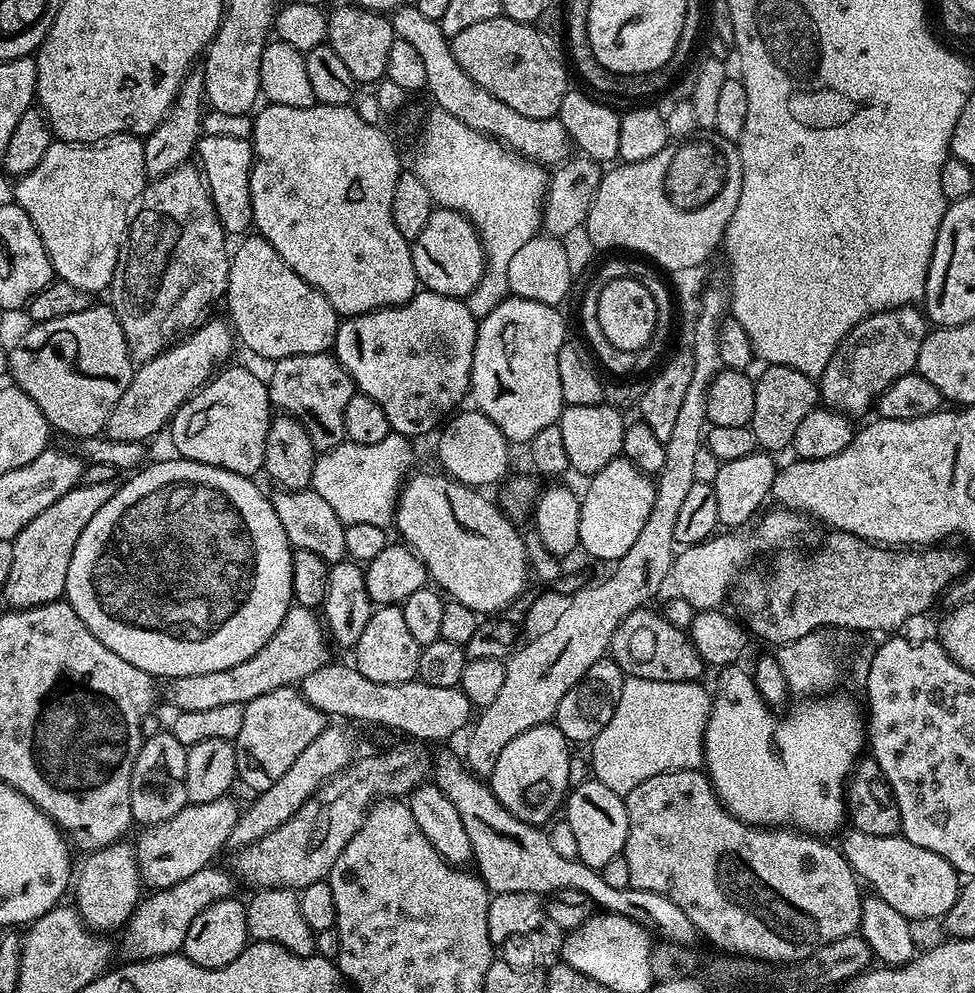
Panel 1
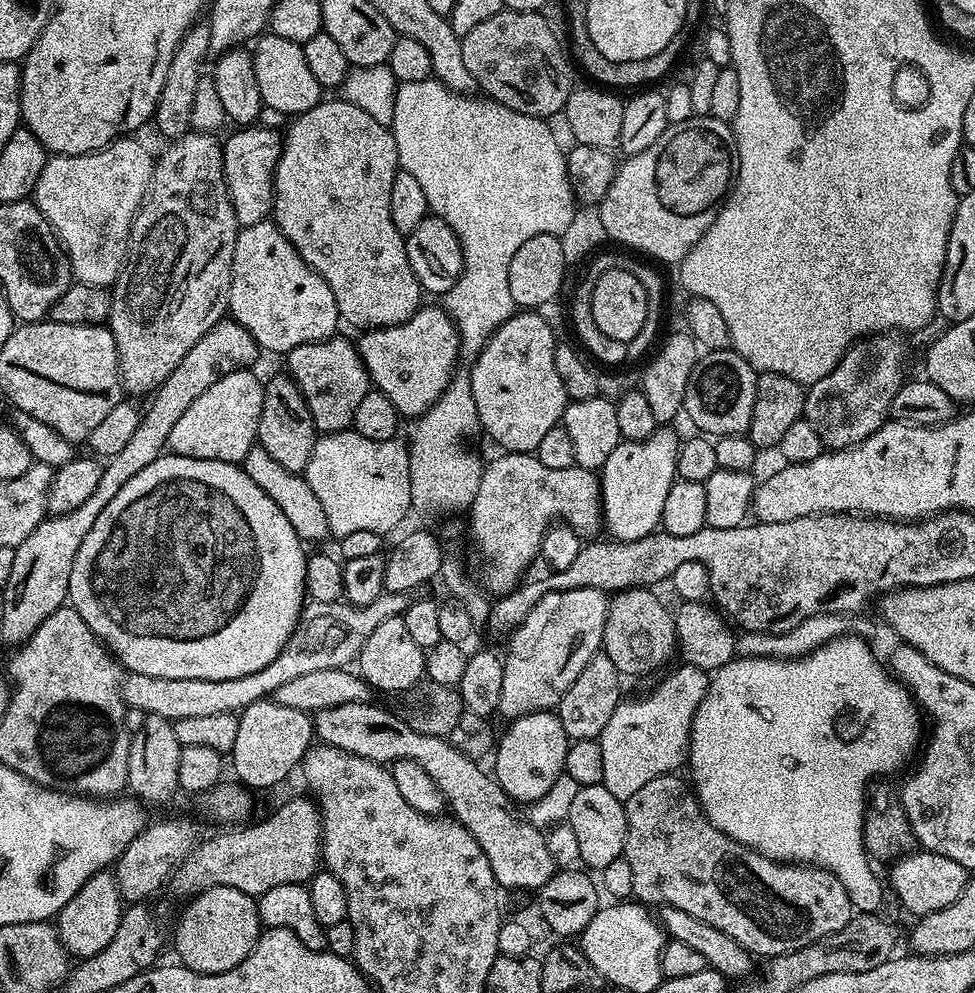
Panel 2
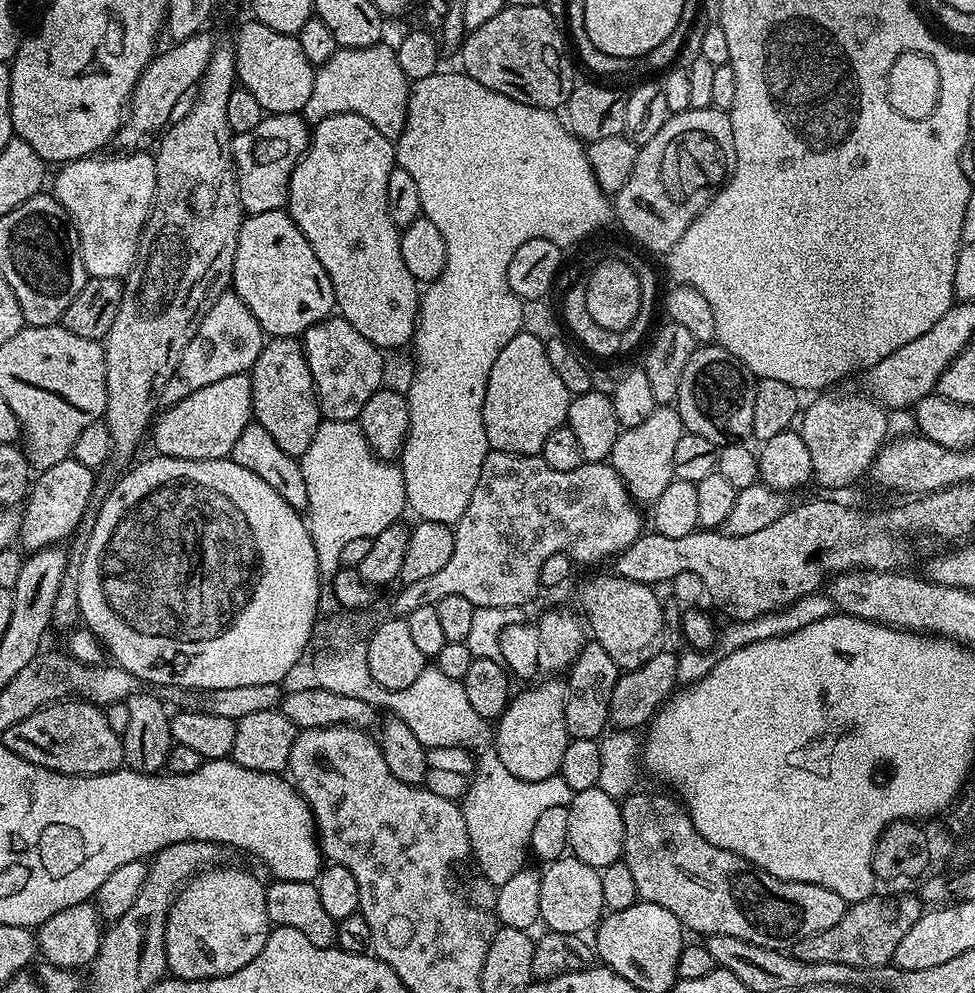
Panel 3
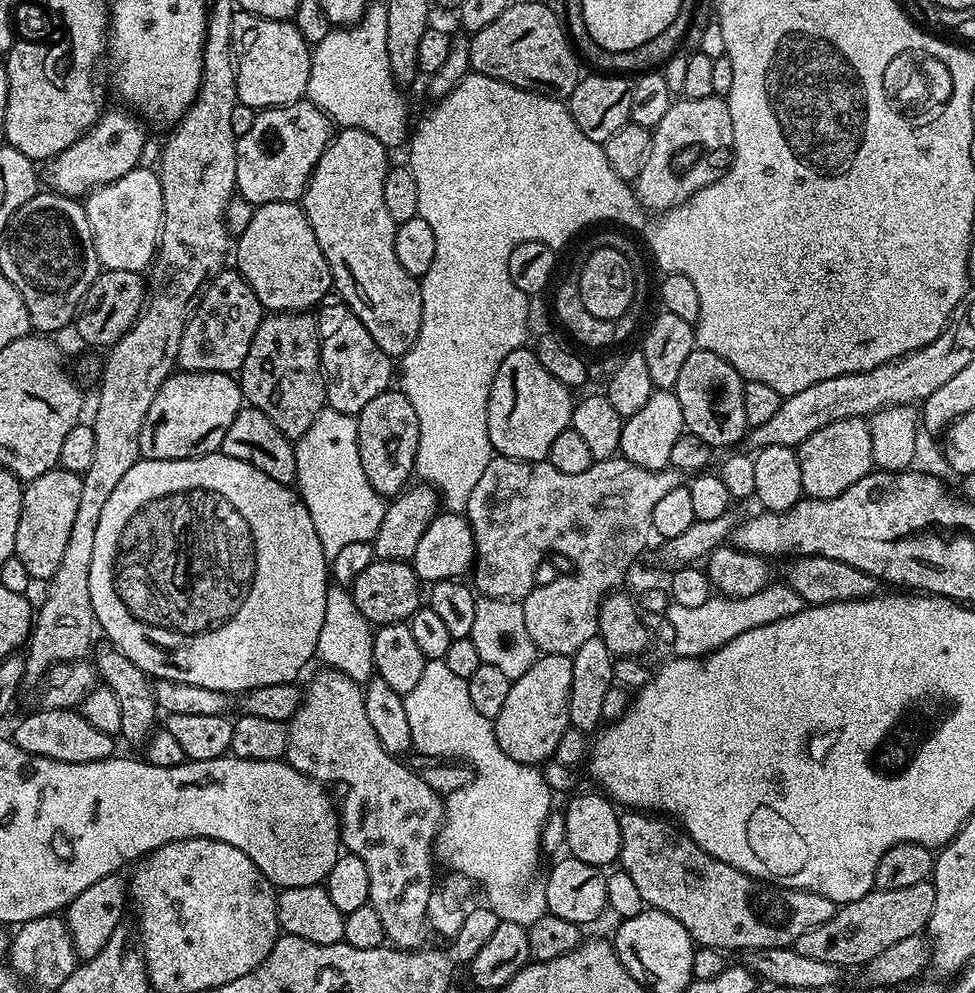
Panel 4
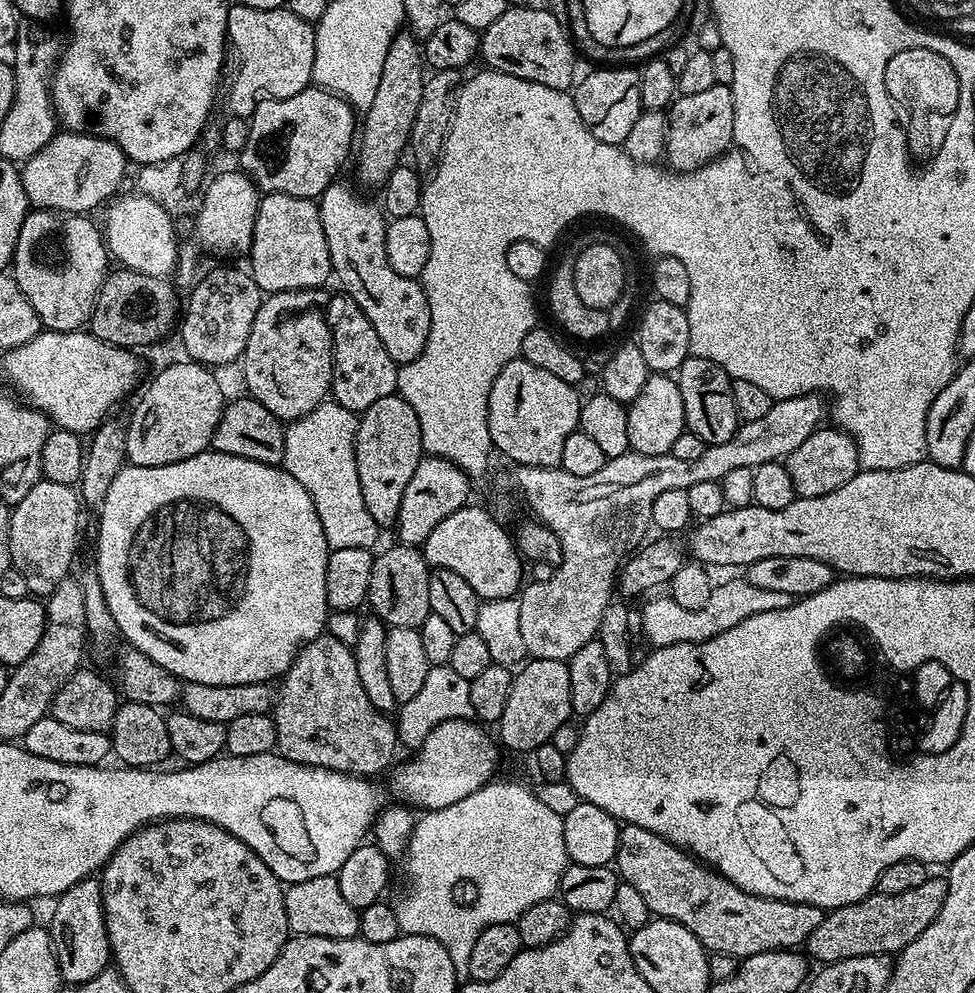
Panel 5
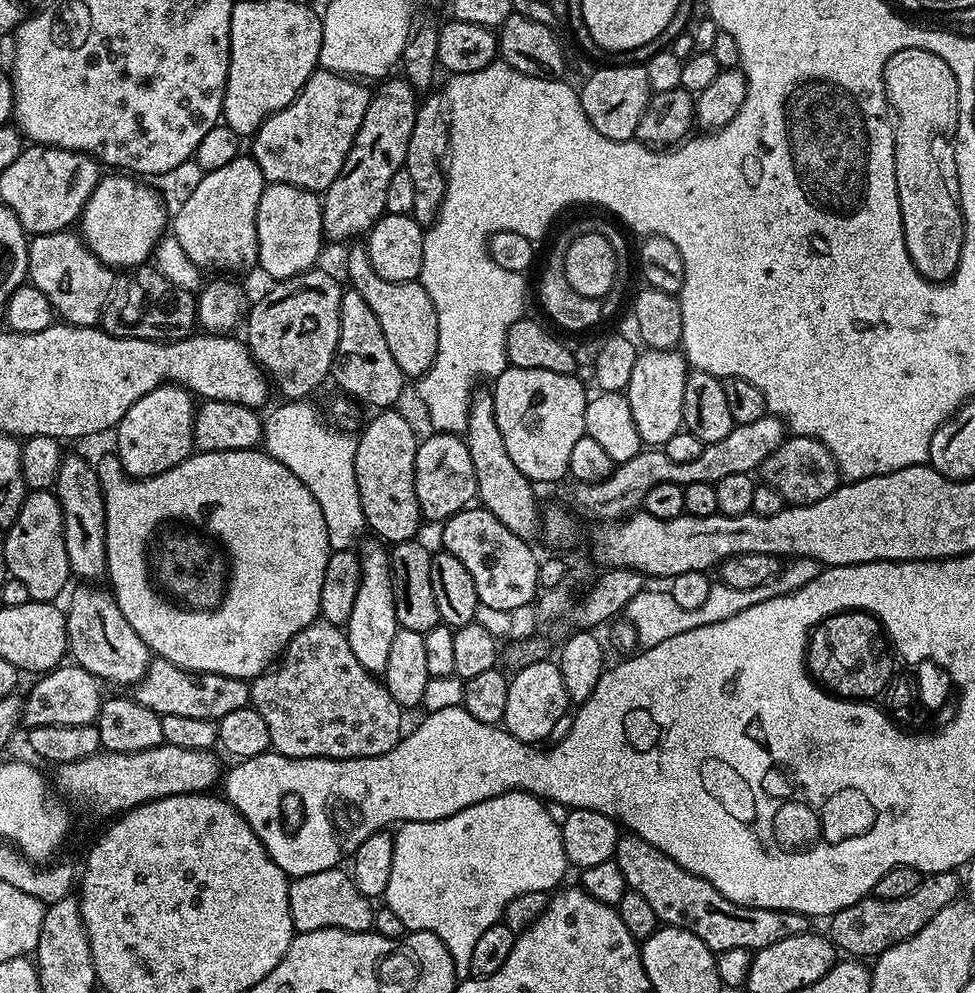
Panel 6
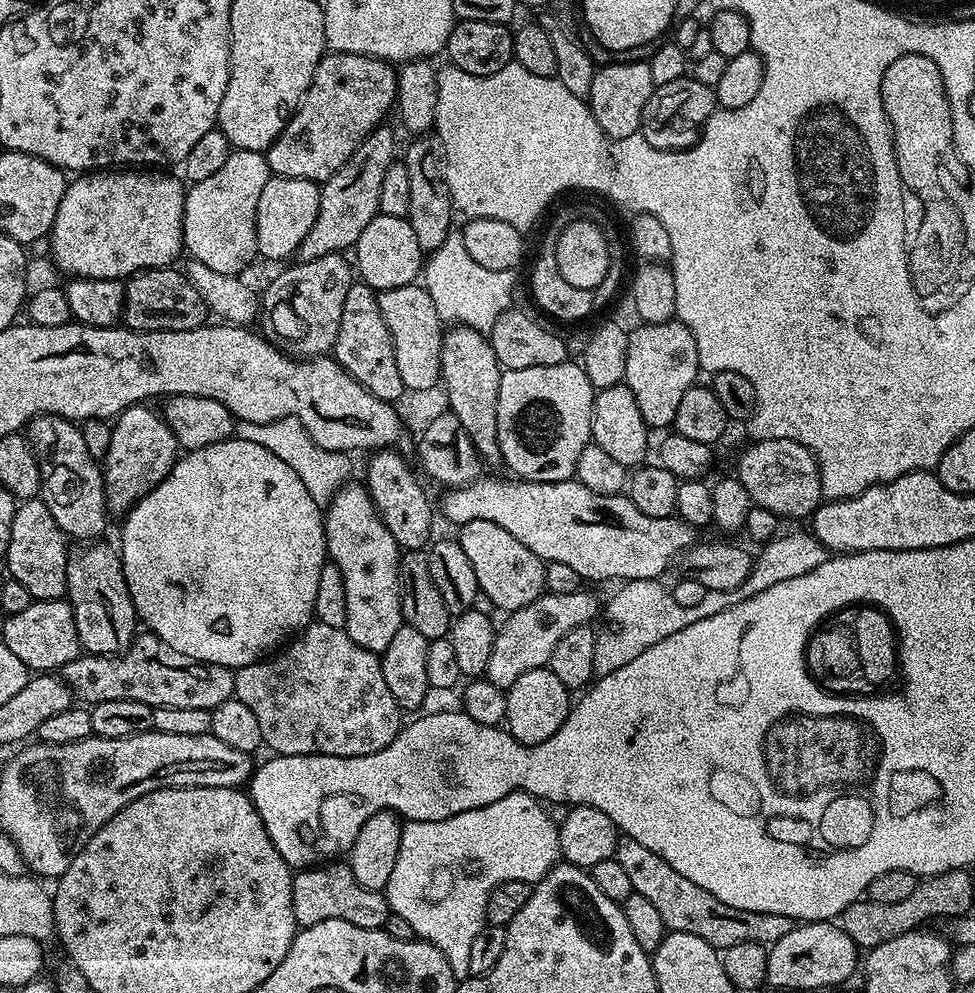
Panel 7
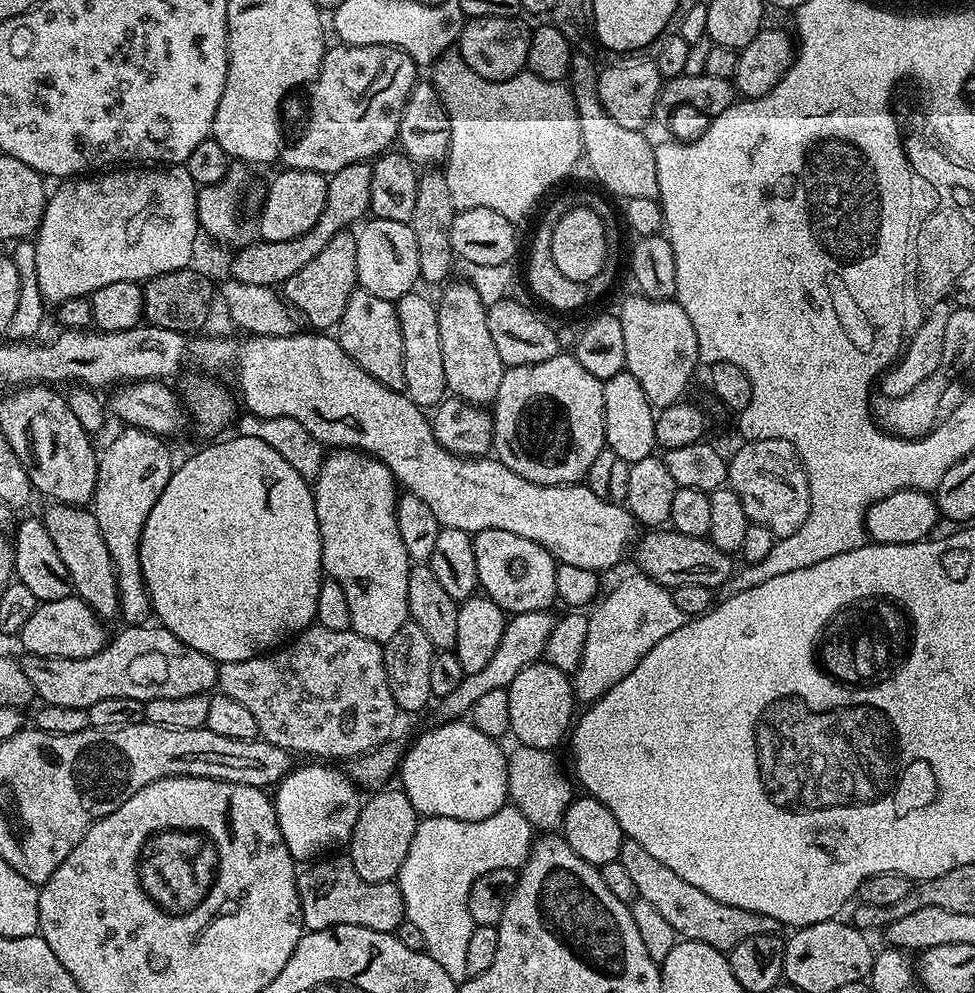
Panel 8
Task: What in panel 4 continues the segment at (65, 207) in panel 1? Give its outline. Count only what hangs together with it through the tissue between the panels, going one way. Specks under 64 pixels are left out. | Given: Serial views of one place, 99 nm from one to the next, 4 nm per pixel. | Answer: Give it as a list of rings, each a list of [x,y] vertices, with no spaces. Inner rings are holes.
[[[138,166],[114,182],[93,188],[83,201],[101,269],[143,273],[156,259],[156,246],[160,243],[160,227],[164,221],[162,186],[159,175],[144,167]]]

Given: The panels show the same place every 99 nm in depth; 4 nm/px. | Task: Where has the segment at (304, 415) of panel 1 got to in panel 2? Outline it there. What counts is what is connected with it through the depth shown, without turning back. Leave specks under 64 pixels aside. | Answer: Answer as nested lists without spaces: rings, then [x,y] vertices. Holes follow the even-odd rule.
[[[333,334],[326,340],[315,340],[309,344],[294,346],[294,350],[286,353],[286,360],[288,360],[287,375],[291,376],[298,390],[302,390],[306,406],[310,406],[312,420],[316,423],[317,433],[349,431],[354,422],[354,410],[358,410],[362,398],[366,398],[370,390],[368,371],[360,357],[359,347],[353,341],[351,344],[350,341],[343,340],[340,334]]]

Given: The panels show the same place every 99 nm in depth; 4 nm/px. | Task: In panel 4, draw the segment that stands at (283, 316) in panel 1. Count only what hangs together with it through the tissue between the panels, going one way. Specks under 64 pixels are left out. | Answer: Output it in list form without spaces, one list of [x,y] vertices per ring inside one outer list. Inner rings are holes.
[[[270,202],[261,204],[255,209],[250,224],[238,235],[234,244],[235,271],[244,275],[244,280],[254,290],[261,305],[269,313],[304,312],[312,310],[316,303],[329,291],[333,291],[332,271],[318,246],[318,238],[314,238],[314,226],[306,218],[303,207],[299,203]]]

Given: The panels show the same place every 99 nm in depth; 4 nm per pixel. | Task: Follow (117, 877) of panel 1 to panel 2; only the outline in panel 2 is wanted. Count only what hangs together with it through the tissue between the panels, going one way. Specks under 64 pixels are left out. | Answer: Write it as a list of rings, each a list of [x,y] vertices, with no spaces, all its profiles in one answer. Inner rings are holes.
[[[101,870],[81,886],[78,894],[74,894],[66,906],[62,906],[59,916],[55,917],[54,927],[69,954],[76,958],[87,958],[110,946],[118,934],[120,915],[124,910],[115,875],[111,871]]]

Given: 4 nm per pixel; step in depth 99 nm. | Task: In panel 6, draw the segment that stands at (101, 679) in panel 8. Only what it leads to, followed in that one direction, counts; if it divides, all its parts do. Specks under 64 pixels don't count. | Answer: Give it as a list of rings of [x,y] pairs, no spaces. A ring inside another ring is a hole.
[[[153,659],[143,680],[134,685],[134,698],[161,716],[178,714],[185,718],[206,718],[219,722],[230,710],[249,707],[252,690],[249,681],[209,672],[187,672],[168,660]]]

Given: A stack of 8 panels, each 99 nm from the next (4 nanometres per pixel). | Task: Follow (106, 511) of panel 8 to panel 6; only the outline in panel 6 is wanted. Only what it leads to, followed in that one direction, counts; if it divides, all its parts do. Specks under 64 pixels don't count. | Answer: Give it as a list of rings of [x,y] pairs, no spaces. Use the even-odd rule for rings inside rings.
[[[160,384],[150,390],[150,394],[138,398],[138,402],[134,402],[130,410],[126,410],[114,429],[114,453],[124,473],[133,478],[157,476],[193,455],[192,435],[196,410],[192,393],[178,384]]]

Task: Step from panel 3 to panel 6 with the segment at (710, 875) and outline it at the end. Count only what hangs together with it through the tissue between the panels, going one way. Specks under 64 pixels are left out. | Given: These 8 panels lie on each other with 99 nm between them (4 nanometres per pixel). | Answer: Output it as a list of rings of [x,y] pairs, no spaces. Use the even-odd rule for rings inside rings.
[[[621,835],[616,841],[614,859],[618,870],[622,870],[622,878],[626,878],[629,889],[646,898],[646,903],[654,909],[661,925],[681,928],[702,938],[702,942],[713,953],[774,946],[774,942],[782,942],[782,938],[809,931],[809,917],[797,912],[738,906],[730,902],[730,898],[722,898],[722,894],[718,894],[718,890],[714,890],[710,882],[690,874],[690,870],[682,870],[682,866],[678,866],[674,858],[662,854],[662,850],[650,846],[650,842],[637,836]]]

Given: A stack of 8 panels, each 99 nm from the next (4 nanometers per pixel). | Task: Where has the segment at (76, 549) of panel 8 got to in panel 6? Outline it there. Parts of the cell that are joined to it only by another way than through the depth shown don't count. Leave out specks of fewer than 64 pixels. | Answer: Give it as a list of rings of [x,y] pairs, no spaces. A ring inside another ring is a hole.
[[[73,587],[72,601],[66,604],[66,634],[68,635],[68,656],[78,667],[85,668],[100,682],[108,684],[128,684],[134,686],[144,679],[154,656],[149,652],[146,642],[134,634],[134,626],[126,622],[118,602],[107,587]]]

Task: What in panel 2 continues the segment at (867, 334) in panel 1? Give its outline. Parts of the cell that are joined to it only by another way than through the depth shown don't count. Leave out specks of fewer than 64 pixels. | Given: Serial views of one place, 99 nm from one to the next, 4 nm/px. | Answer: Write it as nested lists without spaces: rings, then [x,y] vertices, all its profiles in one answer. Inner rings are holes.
[[[877,334],[857,340],[840,359],[838,366],[830,370],[830,374],[815,380],[807,389],[804,402],[806,419],[815,426],[829,449],[853,448],[889,423],[894,394],[898,394],[898,390],[906,383],[904,363],[908,360],[908,348],[904,345],[904,340],[905,337],[900,334]]]

